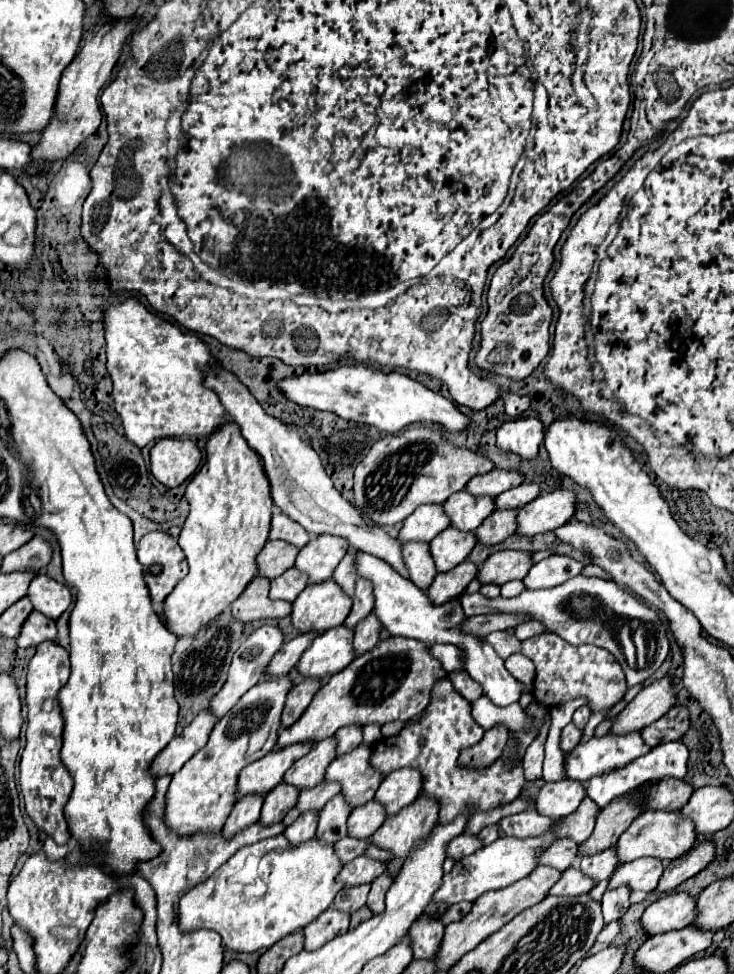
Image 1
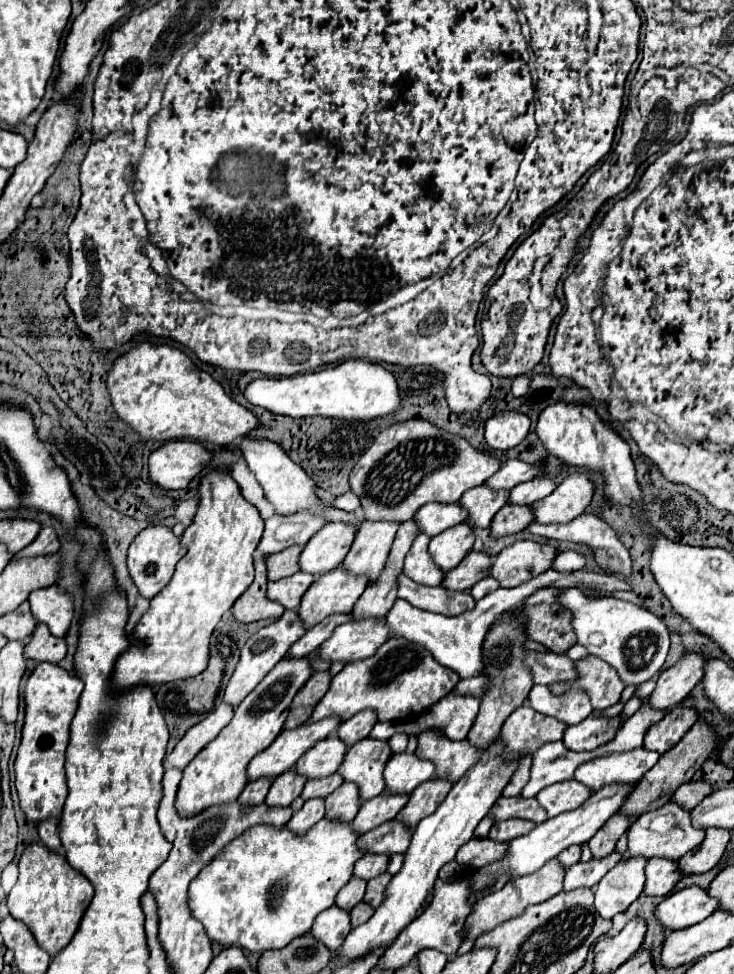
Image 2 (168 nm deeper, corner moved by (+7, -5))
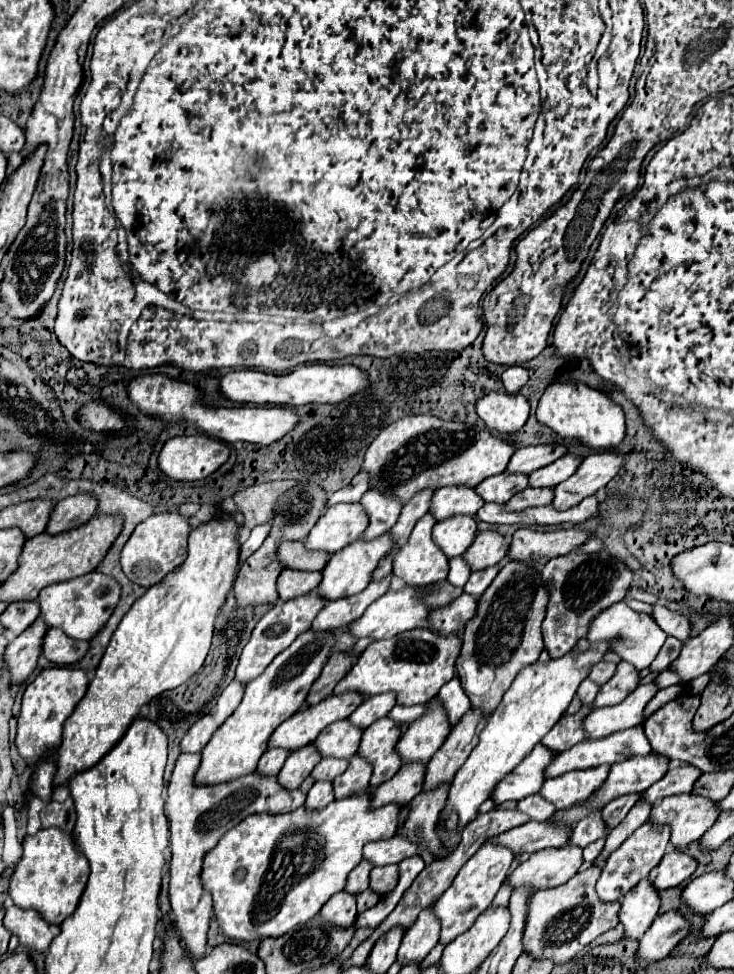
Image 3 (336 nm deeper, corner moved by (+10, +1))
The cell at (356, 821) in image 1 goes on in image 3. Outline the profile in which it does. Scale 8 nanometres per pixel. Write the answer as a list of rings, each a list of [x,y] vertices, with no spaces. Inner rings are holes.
[[[404,765],[392,779],[382,783],[372,791],[370,807],[384,807],[390,803],[406,805],[410,803],[420,791],[424,781],[424,765]]]

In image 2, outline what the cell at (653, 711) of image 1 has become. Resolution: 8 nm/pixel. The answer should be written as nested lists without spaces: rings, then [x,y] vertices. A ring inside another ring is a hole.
[[[687,653],[673,667],[661,671],[657,679],[657,687],[647,701],[653,703],[653,707],[657,709],[679,705],[693,691],[693,687],[703,679],[705,663],[707,663],[705,655]]]

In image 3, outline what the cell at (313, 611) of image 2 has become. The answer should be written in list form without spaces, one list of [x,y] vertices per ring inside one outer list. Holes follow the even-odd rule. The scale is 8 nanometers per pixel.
[[[382,535],[380,539],[374,539],[370,543],[358,539],[354,543],[350,543],[348,547],[340,549],[338,553],[334,553],[330,557],[330,561],[326,563],[324,571],[322,571],[322,581],[320,585],[316,587],[316,595],[320,595],[324,601],[334,601],[334,599],[342,599],[342,597],[350,597],[350,595],[356,595],[360,591],[366,589],[366,585],[370,583],[370,577],[372,577],[372,571],[376,569],[378,561],[390,551],[392,547],[392,541],[390,541],[390,535]]]

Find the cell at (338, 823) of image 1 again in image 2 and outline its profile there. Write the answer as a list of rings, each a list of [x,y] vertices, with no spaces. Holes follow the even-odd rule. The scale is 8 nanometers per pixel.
[[[345,781],[341,787],[337,787],[325,799],[325,803],[327,803],[327,815],[325,817],[337,817],[341,821],[353,821],[359,807],[361,807],[357,785],[351,781]]]

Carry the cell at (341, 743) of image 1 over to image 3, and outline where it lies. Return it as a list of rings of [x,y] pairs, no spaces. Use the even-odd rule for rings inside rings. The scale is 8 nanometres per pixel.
[[[382,693],[382,695],[374,695],[374,697],[366,697],[360,707],[348,717],[352,721],[354,727],[368,727],[374,721],[378,721],[380,717],[386,717],[388,711],[394,707],[394,693]]]

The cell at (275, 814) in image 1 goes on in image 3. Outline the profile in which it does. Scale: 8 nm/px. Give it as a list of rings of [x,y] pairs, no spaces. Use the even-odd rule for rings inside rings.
[[[312,745],[290,753],[284,767],[278,773],[278,783],[290,791],[298,789],[298,785],[310,775],[310,771],[316,767],[318,761],[320,761],[320,755]]]

